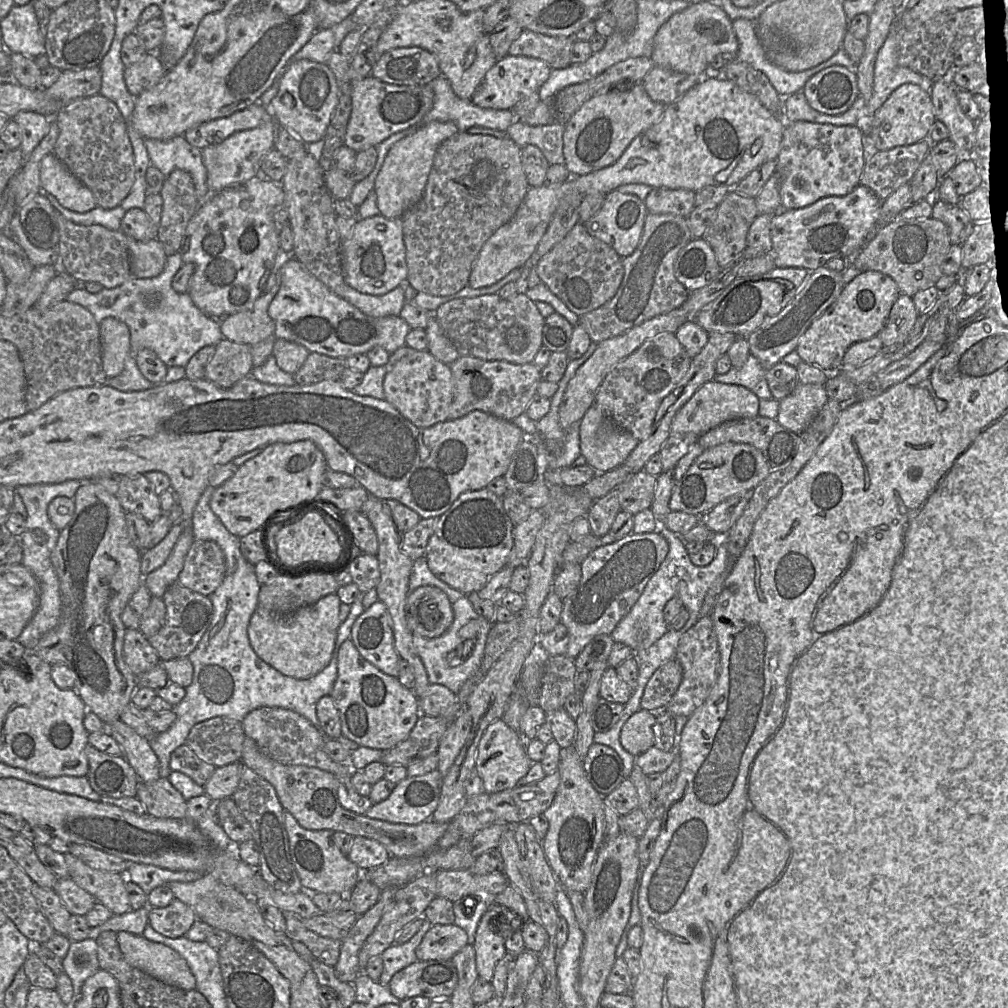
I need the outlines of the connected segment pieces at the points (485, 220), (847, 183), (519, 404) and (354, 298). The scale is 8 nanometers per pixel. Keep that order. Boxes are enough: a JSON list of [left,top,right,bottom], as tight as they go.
[[401,131,529,296],[776,122,865,209],[448,357,541,421],[339,282,405,317]]

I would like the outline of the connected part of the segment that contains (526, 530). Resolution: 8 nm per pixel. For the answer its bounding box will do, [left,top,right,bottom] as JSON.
[508,510,545,568]

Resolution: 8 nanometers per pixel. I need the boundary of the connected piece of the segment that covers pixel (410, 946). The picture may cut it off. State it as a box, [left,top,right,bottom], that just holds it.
[378,918,431,985]

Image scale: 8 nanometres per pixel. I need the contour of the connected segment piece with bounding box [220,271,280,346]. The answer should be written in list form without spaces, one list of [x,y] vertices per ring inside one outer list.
[[[272,272],[266,291],[250,308],[220,320],[223,338],[252,346],[274,335],[275,323],[268,314],[268,308],[279,288],[280,272]]]

